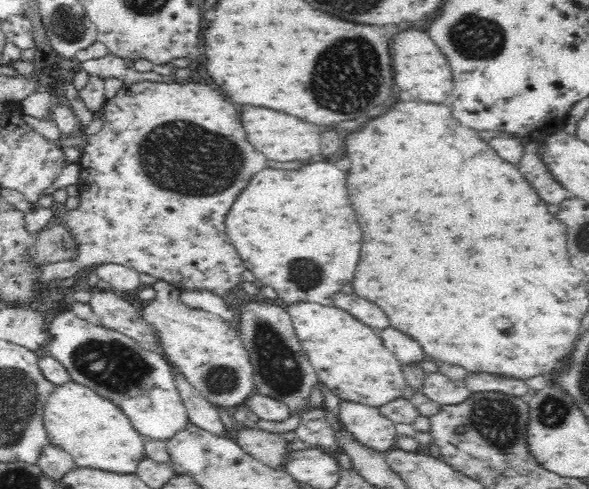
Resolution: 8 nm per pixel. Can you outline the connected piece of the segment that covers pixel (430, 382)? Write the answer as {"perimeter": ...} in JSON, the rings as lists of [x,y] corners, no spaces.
{"perimeter":[[[439,371],[424,374],[420,393],[442,406],[462,403],[471,396],[462,381],[452,381]]]}

